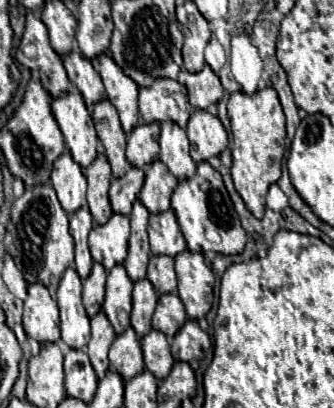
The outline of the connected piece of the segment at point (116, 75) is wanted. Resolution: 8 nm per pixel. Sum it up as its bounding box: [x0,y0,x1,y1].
[97,53,139,133]

